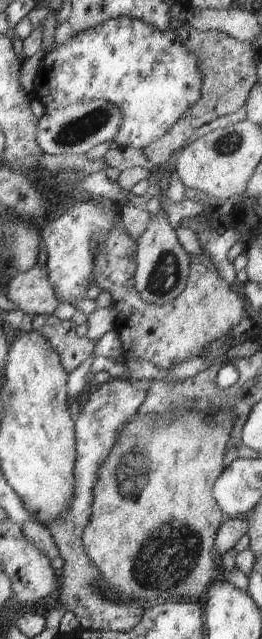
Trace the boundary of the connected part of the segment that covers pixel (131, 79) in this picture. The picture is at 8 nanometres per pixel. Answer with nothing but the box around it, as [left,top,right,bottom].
[32,16,201,154]

